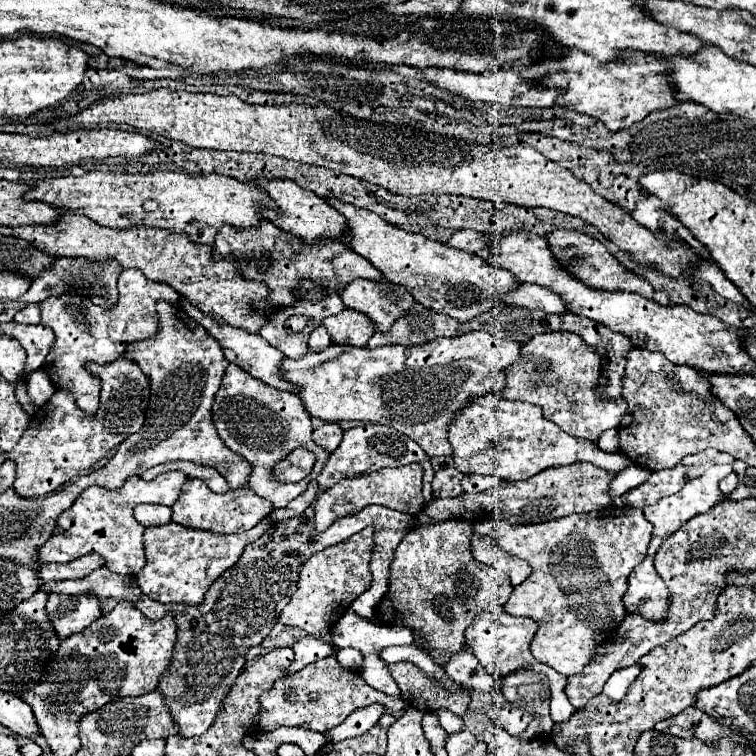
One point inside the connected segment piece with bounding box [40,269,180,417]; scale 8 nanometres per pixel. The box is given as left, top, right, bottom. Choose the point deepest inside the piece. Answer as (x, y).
(85, 332)

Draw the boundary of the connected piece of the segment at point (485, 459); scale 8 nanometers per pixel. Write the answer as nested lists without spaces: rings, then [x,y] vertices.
[[[500,393],[472,399],[452,421],[448,441],[454,449],[454,465],[460,473],[496,475],[506,481],[526,481],[548,467],[580,461],[588,461],[608,473],[618,473],[630,465],[624,453],[606,453],[592,441],[570,437],[558,425],[546,421],[538,407],[522,401],[508,401]]]

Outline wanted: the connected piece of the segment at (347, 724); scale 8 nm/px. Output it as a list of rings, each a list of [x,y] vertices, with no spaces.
[[[372,703],[366,709],[364,707],[356,709],[354,713],[350,713],[350,717],[342,725],[338,725],[330,733],[326,733],[326,737],[328,737],[328,741],[342,741],[346,737],[364,735],[372,725],[378,722],[384,711],[386,711],[386,707],[380,703]]]

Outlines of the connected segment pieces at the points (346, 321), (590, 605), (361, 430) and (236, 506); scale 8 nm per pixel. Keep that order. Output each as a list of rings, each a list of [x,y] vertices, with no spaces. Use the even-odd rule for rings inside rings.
[[[344,309],[334,317],[326,317],[322,321],[326,331],[332,337],[332,343],[352,345],[352,347],[366,347],[368,339],[374,335],[374,325],[364,317],[364,313]]]
[[[606,507],[600,511],[590,513],[578,513],[564,519],[546,521],[540,525],[508,525],[508,521],[490,519],[484,523],[474,525],[474,535],[478,537],[496,537],[498,545],[512,557],[524,559],[532,573],[524,583],[514,587],[512,597],[506,603],[506,613],[510,615],[526,615],[540,623],[540,629],[536,637],[530,643],[532,655],[550,667],[554,667],[558,673],[570,677],[582,671],[582,667],[592,659],[594,647],[602,643],[610,629],[616,629],[622,621],[626,609],[622,605],[622,595],[628,587],[626,579],[630,571],[644,561],[650,537],[652,537],[652,525],[646,521],[642,509],[636,507]]]
[[[358,425],[352,427],[348,431],[344,431],[342,443],[338,445],[338,449],[330,455],[326,469],[318,475],[318,485],[320,489],[330,489],[334,483],[338,483],[344,477],[356,477],[356,475],[364,475],[364,473],[374,473],[380,471],[382,467],[402,467],[402,465],[410,465],[410,463],[420,463],[424,469],[424,477],[422,477],[422,493],[426,501],[432,501],[432,487],[430,481],[434,477],[434,471],[430,467],[430,457],[422,451],[422,447],[418,443],[414,443],[410,437],[398,433],[392,427],[386,425]]]
[[[188,479],[182,485],[182,495],[172,507],[172,521],[186,525],[186,527],[200,527],[210,529],[214,533],[242,533],[252,529],[260,519],[270,515],[272,503],[252,493],[252,489],[242,487],[226,493],[214,493],[208,489],[208,485],[200,479]]]

